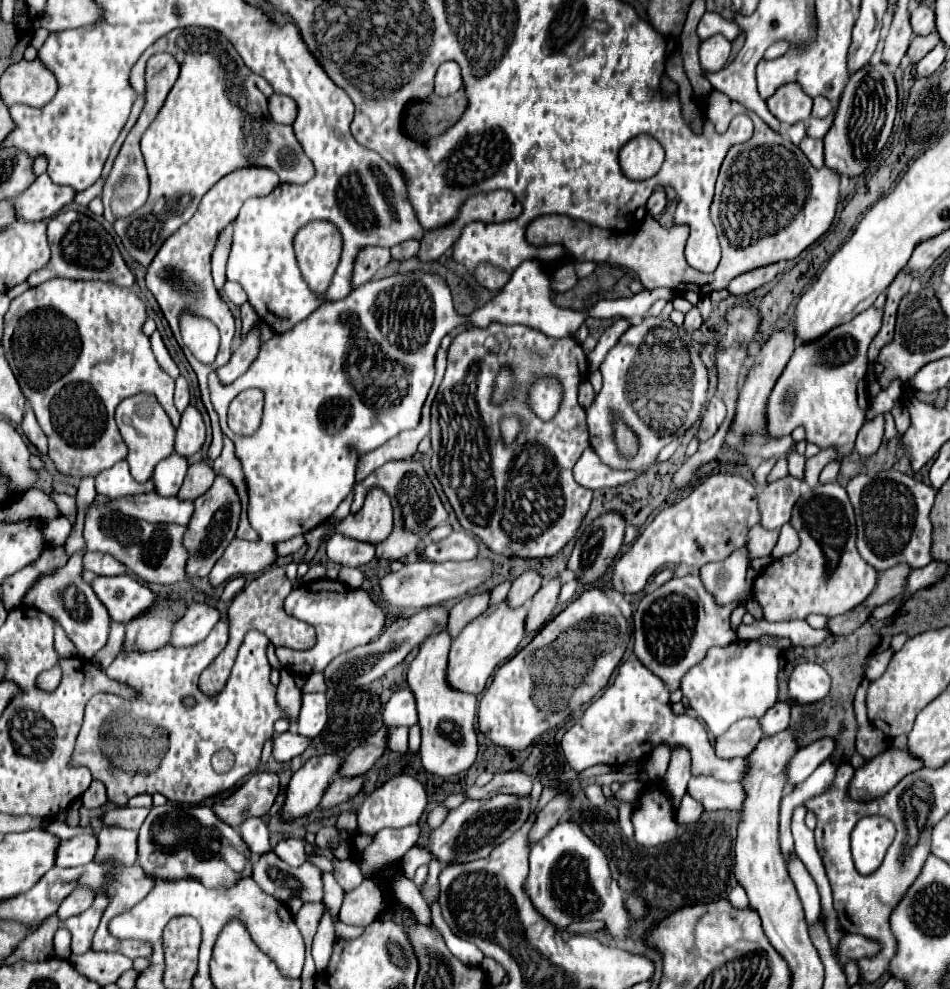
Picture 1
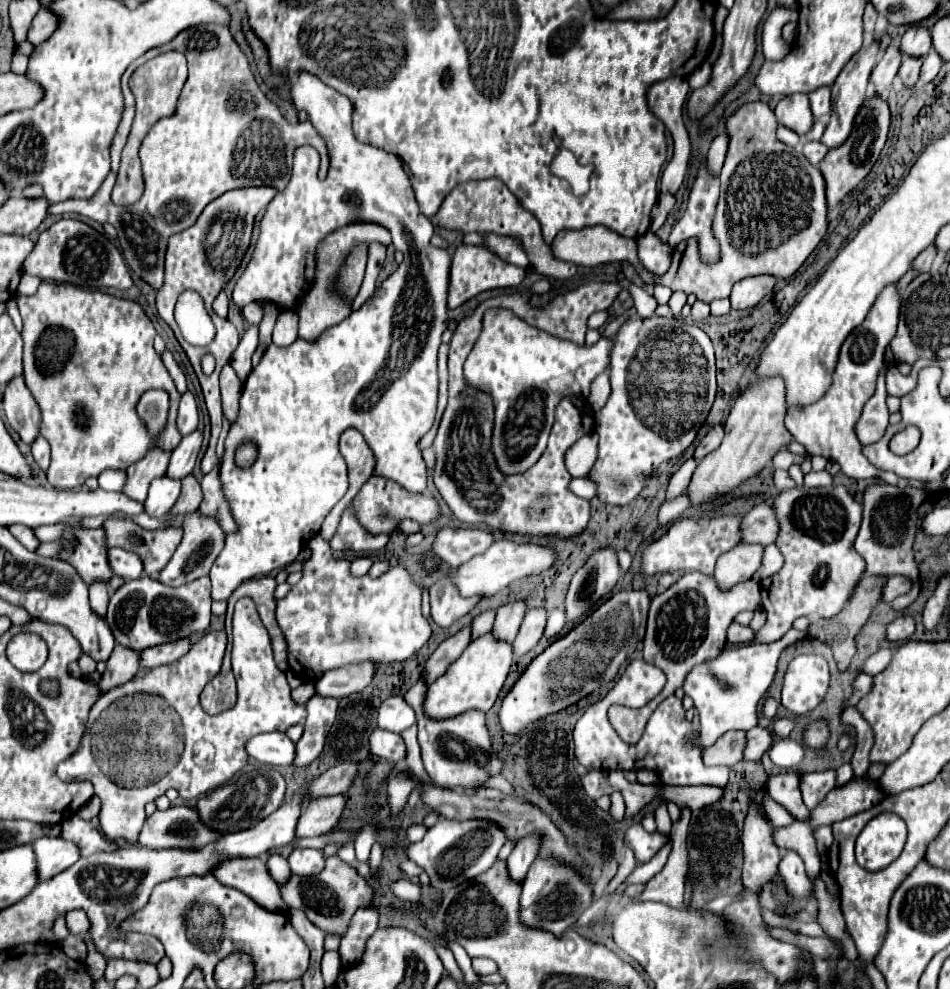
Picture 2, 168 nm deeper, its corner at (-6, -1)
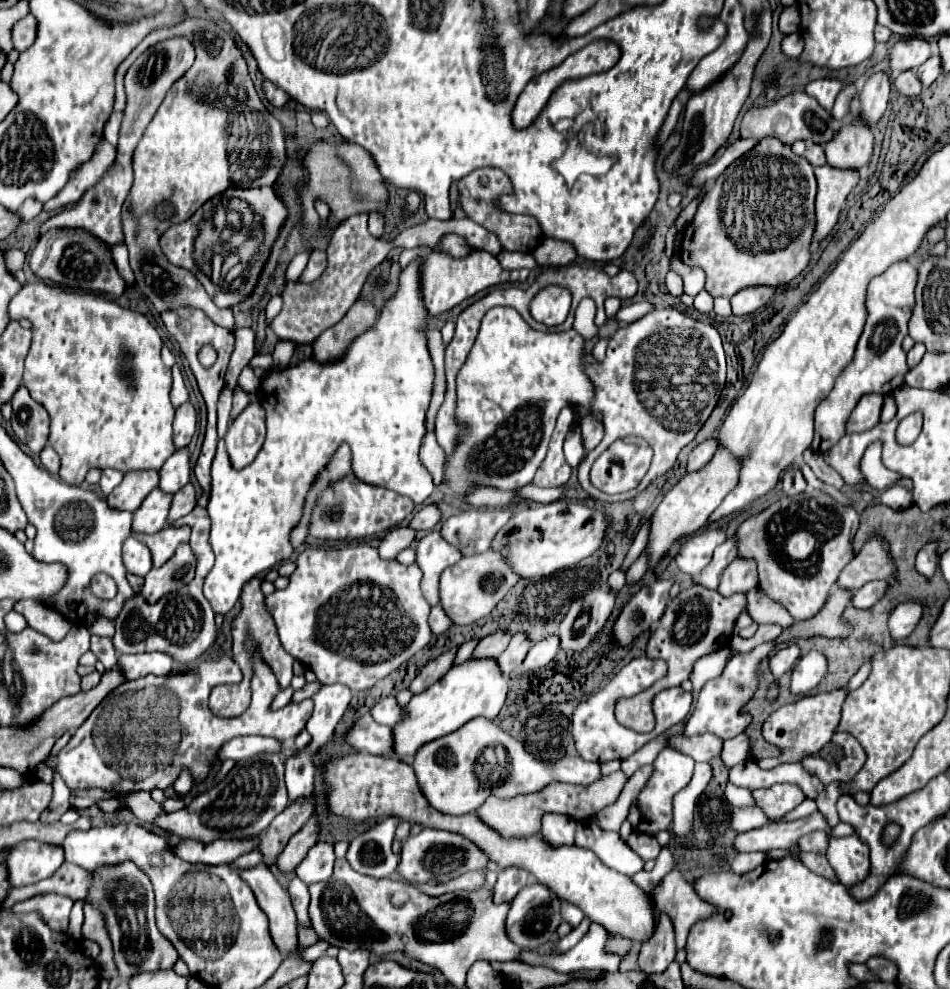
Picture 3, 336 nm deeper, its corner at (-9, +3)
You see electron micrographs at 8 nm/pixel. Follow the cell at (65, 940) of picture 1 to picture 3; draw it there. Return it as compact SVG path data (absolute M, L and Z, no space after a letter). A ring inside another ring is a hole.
M39 894L13 906L15 912L41 912L41 918L55 932L67 930L71 908L73 908L73 900L59 894Z

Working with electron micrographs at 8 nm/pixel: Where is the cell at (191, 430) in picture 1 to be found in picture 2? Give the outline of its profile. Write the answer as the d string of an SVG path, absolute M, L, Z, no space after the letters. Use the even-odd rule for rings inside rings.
M196 430L196 434L188 434L182 438L182 442L174 448L172 456L170 456L170 464L168 464L168 478L172 480L182 480L186 478L198 458L200 452L200 444L202 444L202 432Z

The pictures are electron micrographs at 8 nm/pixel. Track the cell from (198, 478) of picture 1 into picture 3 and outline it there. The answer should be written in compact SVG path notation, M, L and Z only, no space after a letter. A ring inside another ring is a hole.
M189 482L187 486L183 486L183 490L179 490L179 494L173 494L173 506L169 510L169 522L177 520L177 518L183 518L187 516L197 504L197 498L195 498L195 488L193 484Z

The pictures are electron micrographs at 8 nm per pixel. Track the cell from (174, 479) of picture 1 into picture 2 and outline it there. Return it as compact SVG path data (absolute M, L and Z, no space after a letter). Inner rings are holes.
M168 476L156 478L156 482L152 482L152 486L150 486L148 498L144 502L144 512L148 516L162 518L164 514L170 512L170 508L178 500L178 494L180 494L180 482L172 482L172 478L168 478Z

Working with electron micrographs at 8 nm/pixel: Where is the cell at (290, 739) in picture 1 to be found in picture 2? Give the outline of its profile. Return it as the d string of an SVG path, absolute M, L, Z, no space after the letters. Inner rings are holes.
M282 732L256 734L246 742L246 754L262 764L290 766L294 754L294 742Z

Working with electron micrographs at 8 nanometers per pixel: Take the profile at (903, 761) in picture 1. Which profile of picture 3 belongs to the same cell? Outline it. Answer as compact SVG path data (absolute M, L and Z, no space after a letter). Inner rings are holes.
M815 810L813 814L793 820L793 822L779 822L767 824L763 828L755 828L743 832L735 838L735 848L739 852L759 852L771 848L791 848L799 844L799 838L811 834L815 830L827 830L829 822L823 812Z

